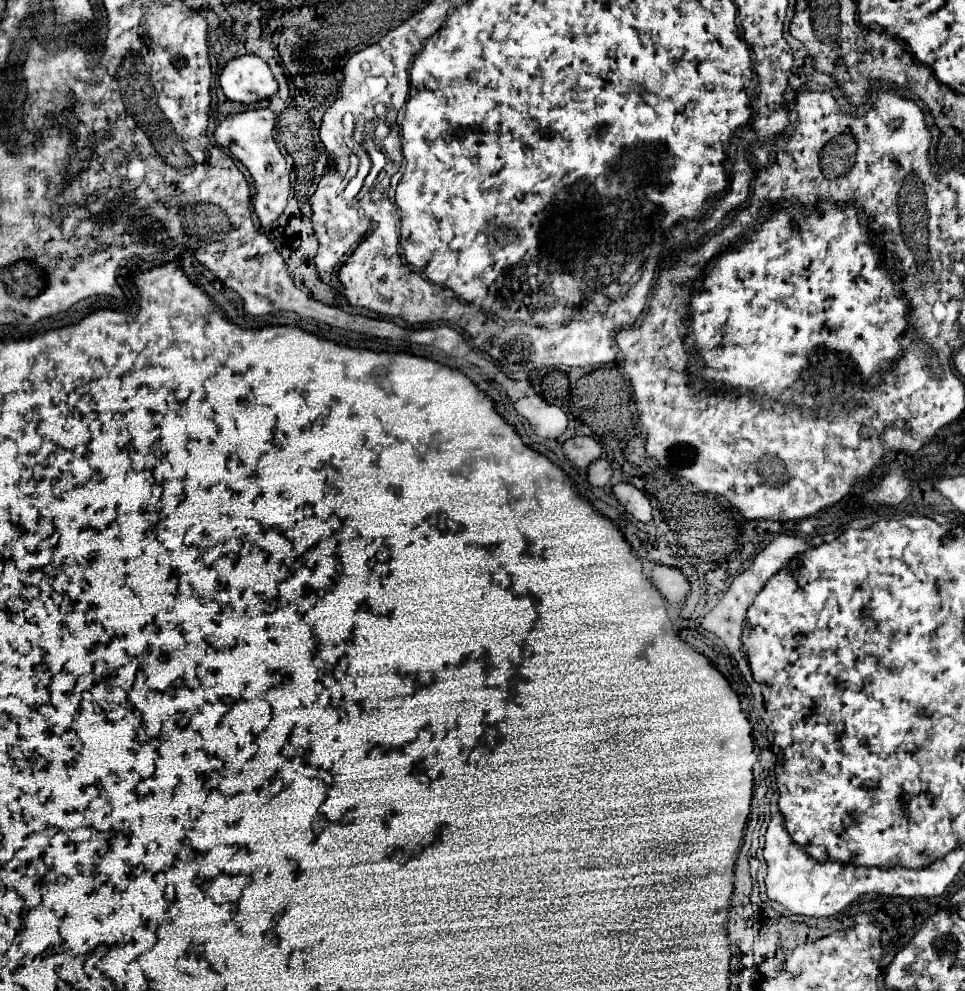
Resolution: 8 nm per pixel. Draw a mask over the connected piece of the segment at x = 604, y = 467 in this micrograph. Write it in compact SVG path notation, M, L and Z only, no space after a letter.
M599 458L599 460L595 460L591 466L589 466L589 470L587 470L587 478L589 478L589 484L591 486L607 486L609 482L611 482L611 476L613 476L613 468L611 468L611 464L605 460L605 458Z

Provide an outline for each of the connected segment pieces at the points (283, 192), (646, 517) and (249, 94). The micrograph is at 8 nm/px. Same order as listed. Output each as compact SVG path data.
M263 108L263 110L249 110L243 114L233 114L227 120L223 120L215 130L217 144L225 146L251 172L251 178L255 182L255 196L251 202L259 216L261 226L273 224L283 214L287 198L289 198L289 190L287 190L289 172L285 168L285 158L281 156L275 140L273 140L273 128L275 128L275 114L267 108Z
M617 484L613 486L613 494L617 496L619 504L629 512L633 514L639 522L651 522L653 520L653 508L651 508L651 502L649 498L645 496L645 492L637 490L635 486L631 484Z
M245 54L227 62L219 76L225 96L239 104L255 104L277 94L279 84L269 66L253 54Z

